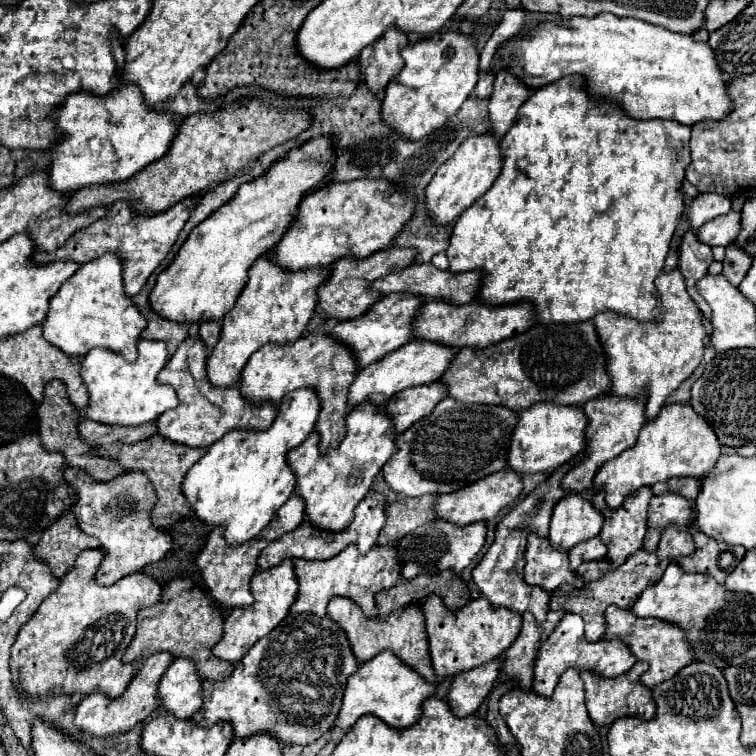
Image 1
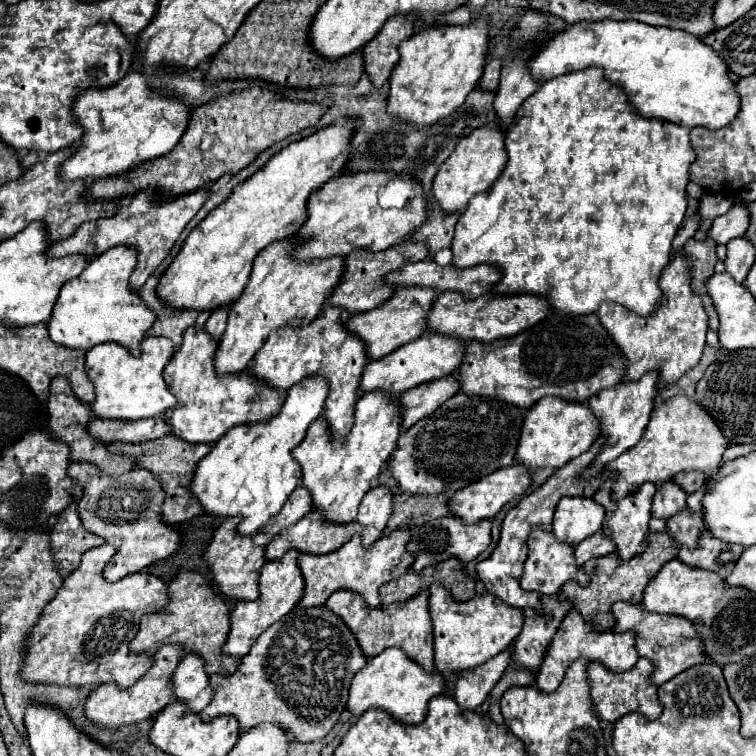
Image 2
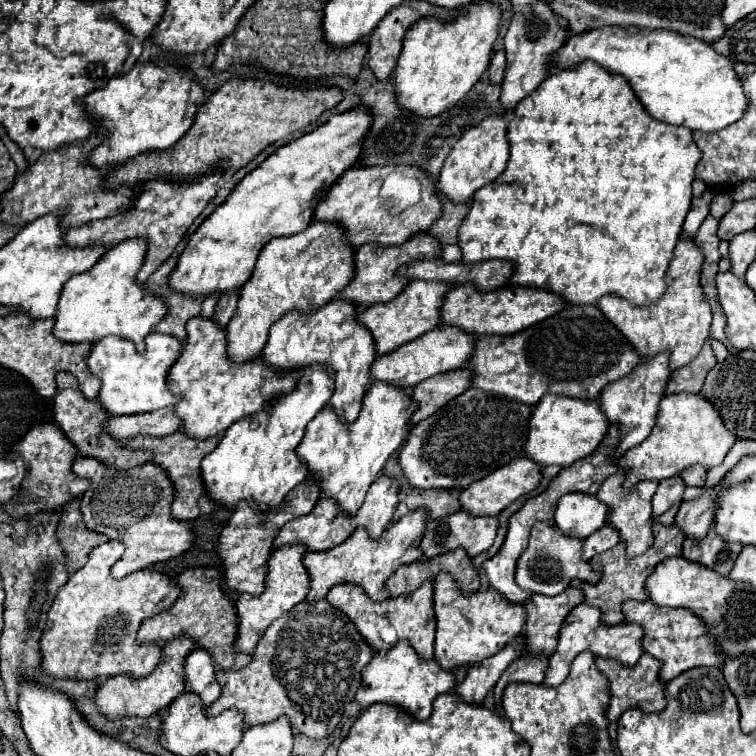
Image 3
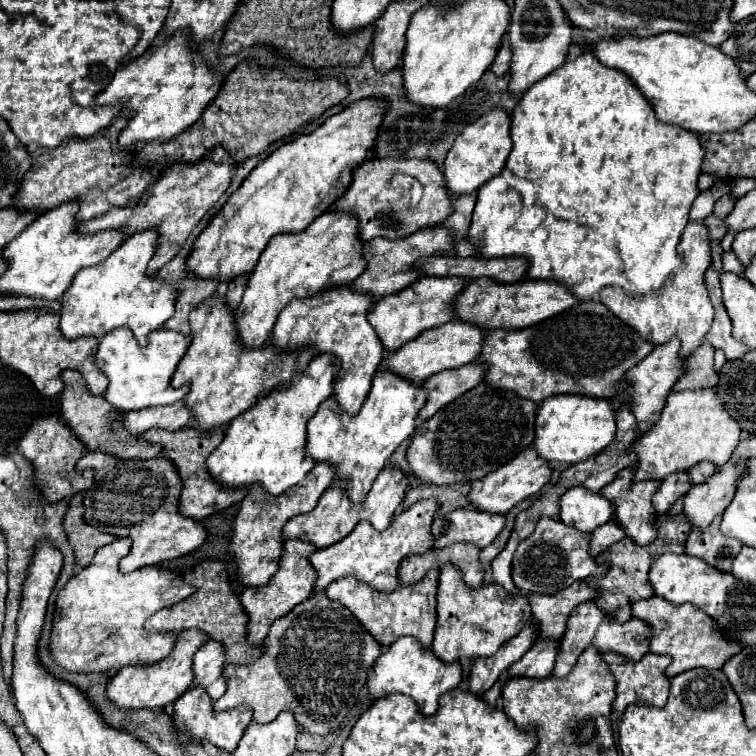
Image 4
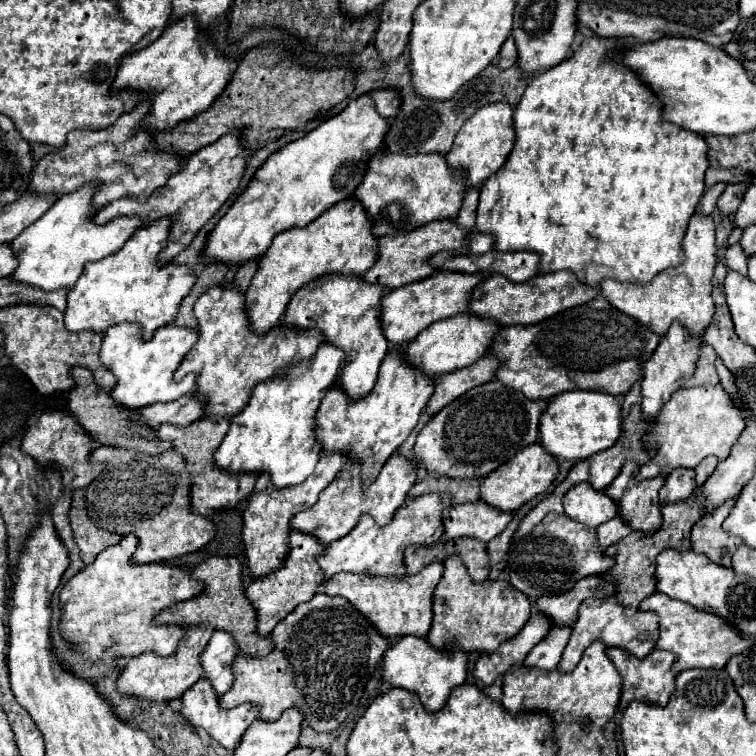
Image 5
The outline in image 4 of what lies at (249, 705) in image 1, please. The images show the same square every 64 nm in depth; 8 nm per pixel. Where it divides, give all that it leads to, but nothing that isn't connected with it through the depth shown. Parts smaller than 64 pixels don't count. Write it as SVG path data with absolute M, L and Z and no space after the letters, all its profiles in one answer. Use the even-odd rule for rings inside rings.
M326 594L310 596L284 618L278 618L262 646L264 652L254 664L228 664L224 668L226 692L212 704L214 712L246 704L254 712L254 722L268 724L280 712L290 710L298 728L316 736L326 736L340 726L358 700L372 660L382 650L360 622L342 604L330 602Z

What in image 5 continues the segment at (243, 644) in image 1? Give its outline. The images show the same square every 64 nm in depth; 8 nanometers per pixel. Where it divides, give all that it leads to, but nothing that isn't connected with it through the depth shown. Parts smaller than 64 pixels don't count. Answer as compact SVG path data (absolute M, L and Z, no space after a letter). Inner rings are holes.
M292 532L290 534L290 544L288 544L288 554L286 560L282 564L282 568L278 568L278 572L268 574L266 578L254 580L248 588L246 588L246 596L250 600L250 604L256 610L256 620L258 620L258 636L266 638L270 636L272 628L286 618L300 602L310 600L318 590L320 584L324 582L324 574L320 572L320 566L316 564L316 556L324 550L322 544L316 544L316 540L312 540L312 536L304 536L300 532Z

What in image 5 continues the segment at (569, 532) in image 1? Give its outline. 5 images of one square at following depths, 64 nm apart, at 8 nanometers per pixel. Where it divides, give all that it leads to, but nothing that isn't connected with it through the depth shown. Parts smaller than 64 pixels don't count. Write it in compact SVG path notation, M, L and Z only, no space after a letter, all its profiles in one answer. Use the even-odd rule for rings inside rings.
M576 484L576 488L570 488L570 492L562 498L562 502L564 514L586 528L596 528L618 514L616 502L604 492L596 492L590 484Z

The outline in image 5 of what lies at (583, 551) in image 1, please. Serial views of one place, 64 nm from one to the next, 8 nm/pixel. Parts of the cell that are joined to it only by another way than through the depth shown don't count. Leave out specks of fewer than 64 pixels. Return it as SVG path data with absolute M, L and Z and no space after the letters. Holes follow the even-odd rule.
M618 516L600 524L596 528L596 536L598 536L598 546L600 550L606 550L610 544L622 540L624 536L628 536L632 530L628 528L628 524L624 524L624 520L620 520Z

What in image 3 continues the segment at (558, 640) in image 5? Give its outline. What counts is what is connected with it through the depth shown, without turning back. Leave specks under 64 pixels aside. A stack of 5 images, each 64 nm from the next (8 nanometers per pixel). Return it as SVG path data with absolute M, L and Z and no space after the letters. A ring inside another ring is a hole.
M520 656L518 660L514 660L508 666L508 670L500 676L498 684L494 686L494 706L496 706L498 714L500 714L500 700L502 700L502 694L504 694L506 686L512 684L512 682L540 684L542 676L544 676L546 662L548 662L548 658L544 658L544 660L524 660L524 656Z

